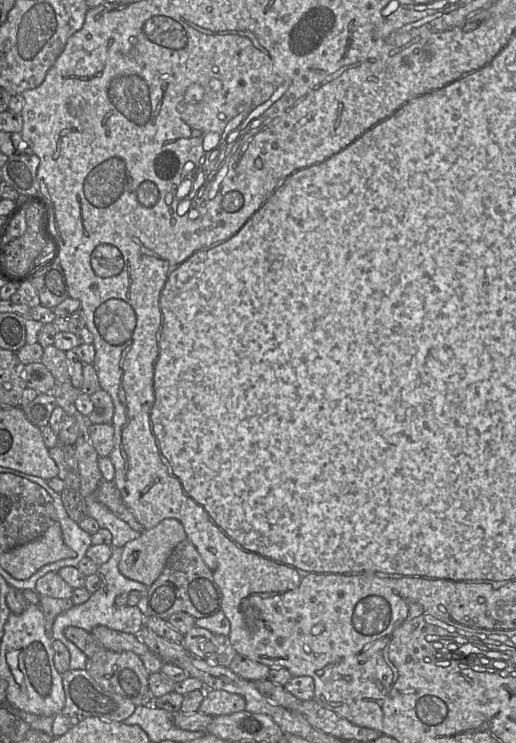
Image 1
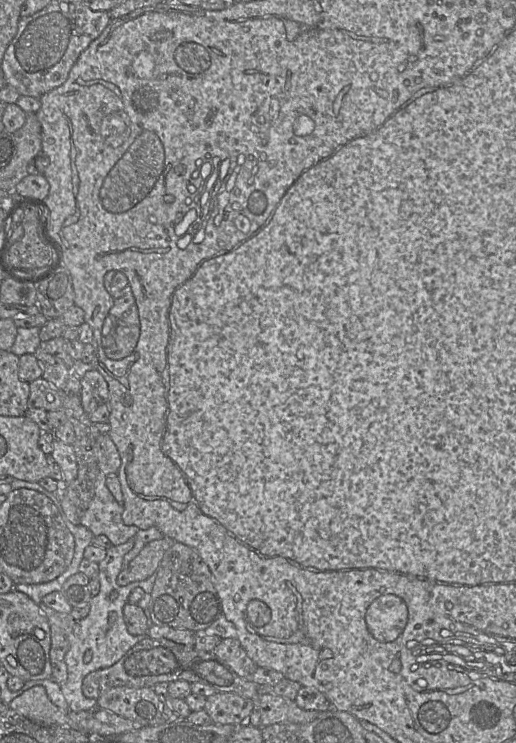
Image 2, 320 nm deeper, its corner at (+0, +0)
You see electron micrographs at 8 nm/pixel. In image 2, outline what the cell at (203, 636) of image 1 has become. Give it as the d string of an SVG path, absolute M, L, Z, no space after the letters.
M237 638L221 639L213 653L238 676L246 680L252 680L252 675L258 666L248 656Z

